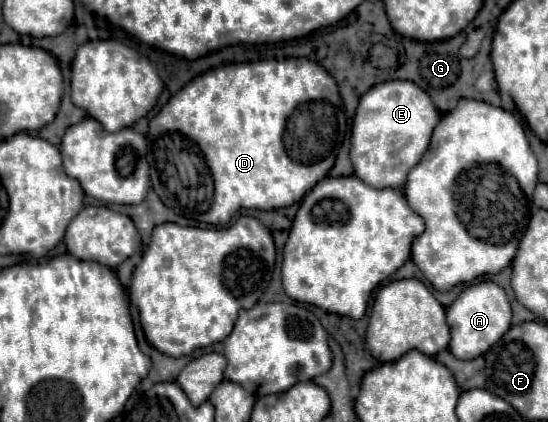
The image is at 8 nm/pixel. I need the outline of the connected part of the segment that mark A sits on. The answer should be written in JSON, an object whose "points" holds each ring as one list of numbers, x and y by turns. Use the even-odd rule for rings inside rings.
{"points":[[478,282,478,284,468,286,454,300,454,304,446,310,446,320,452,334,450,352,460,360,472,360,472,358,482,356,492,344,496,344,496,340,500,340,500,336,504,336,504,332,508,332,512,310,510,310,510,302,504,290,498,284]]}

